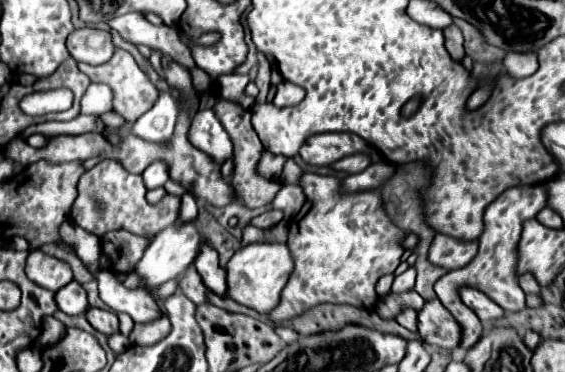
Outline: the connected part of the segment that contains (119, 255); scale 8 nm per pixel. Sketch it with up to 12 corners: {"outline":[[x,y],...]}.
{"outline":[[109,231],[101,249],[113,273],[131,273],[141,261],[147,237]]}

